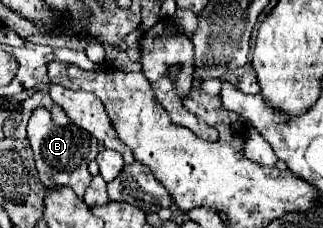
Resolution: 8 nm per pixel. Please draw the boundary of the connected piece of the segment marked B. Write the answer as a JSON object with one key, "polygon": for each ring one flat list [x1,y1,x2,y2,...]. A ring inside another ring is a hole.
{"polygon":[[47,108,33,110,29,124,27,124,27,140,33,150,33,158,35,158,35,166,37,166,41,184,49,190,57,188,57,186,69,186,75,190,75,194,79,198,83,198,83,192,91,180,87,164,91,160,95,160,95,156,99,152,97,140,75,124,67,124,67,126,53,124,51,112]]}

